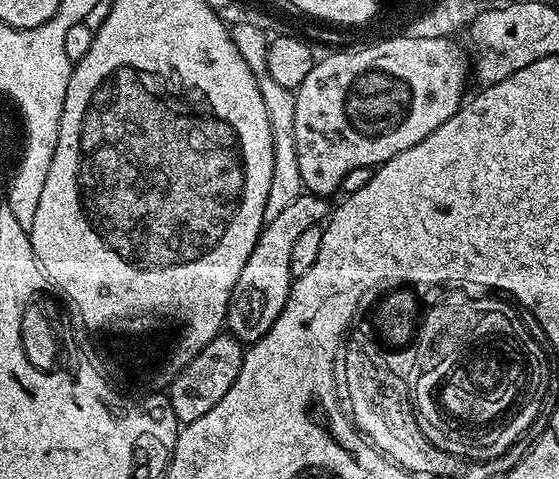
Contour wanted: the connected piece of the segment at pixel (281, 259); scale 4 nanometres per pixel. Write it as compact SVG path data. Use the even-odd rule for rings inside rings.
M304 190L290 206L284 207L273 221L265 223L260 229L258 242L254 250L250 250L250 258L246 258L242 274L238 274L238 282L228 303L226 328L241 344L251 346L263 340L270 326L274 326L278 314L282 314L282 306L286 306L288 291L292 289L294 279L290 266L294 242L310 227L323 225L327 221L330 215L328 203L325 197Z

